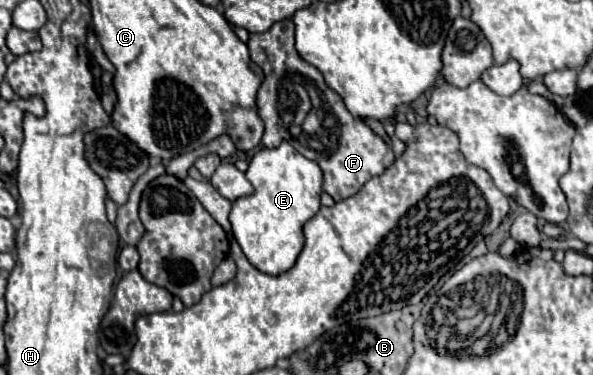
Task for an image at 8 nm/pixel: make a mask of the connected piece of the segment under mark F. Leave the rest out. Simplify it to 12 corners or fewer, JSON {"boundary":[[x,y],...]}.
{"boundary":[[292,19],[248,41],[264,71],[262,147],[322,169],[334,201],[394,163],[322,73]]}

